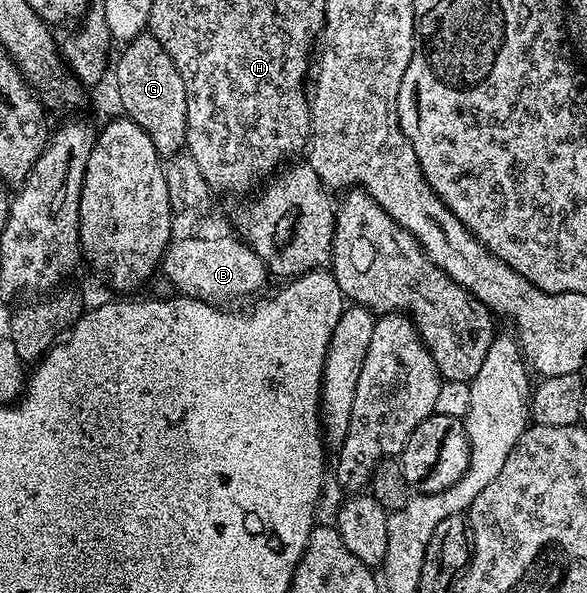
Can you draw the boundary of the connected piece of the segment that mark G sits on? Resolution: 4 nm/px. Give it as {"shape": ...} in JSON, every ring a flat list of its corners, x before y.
{"shape":[[148,31,126,42,122,49,116,67,115,64,113,67,113,78,120,88,124,114,151,136,160,155,173,156,186,146,187,95,183,77,171,55]]}

